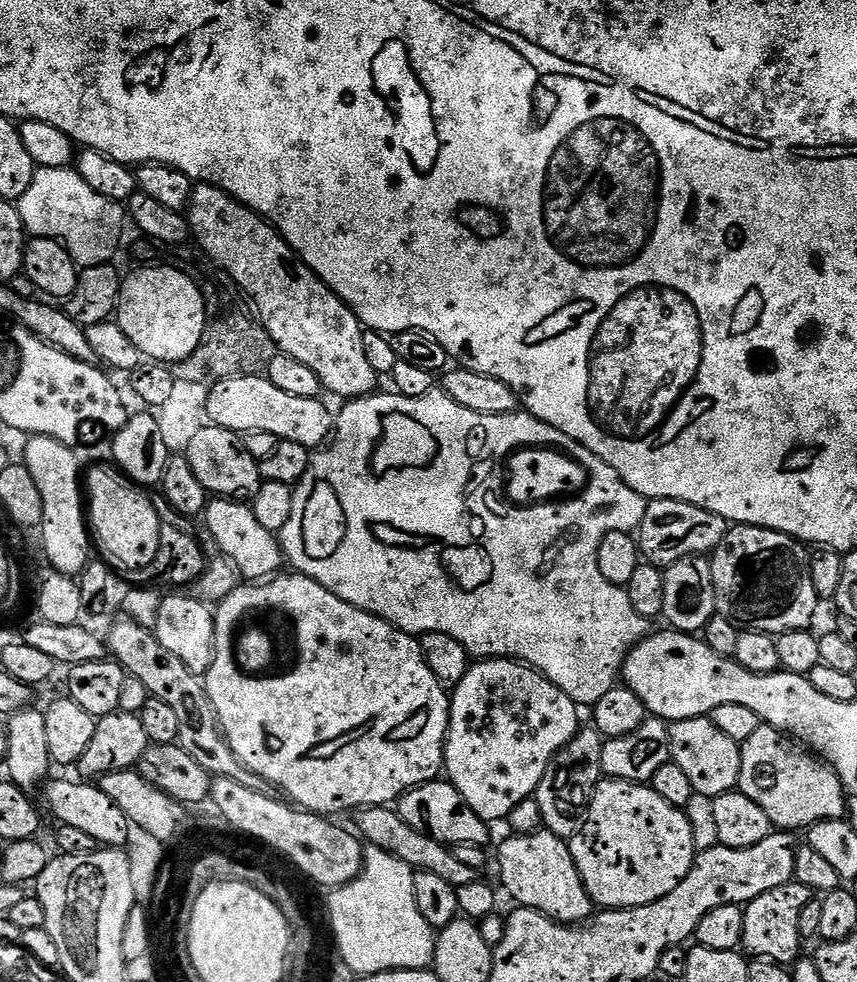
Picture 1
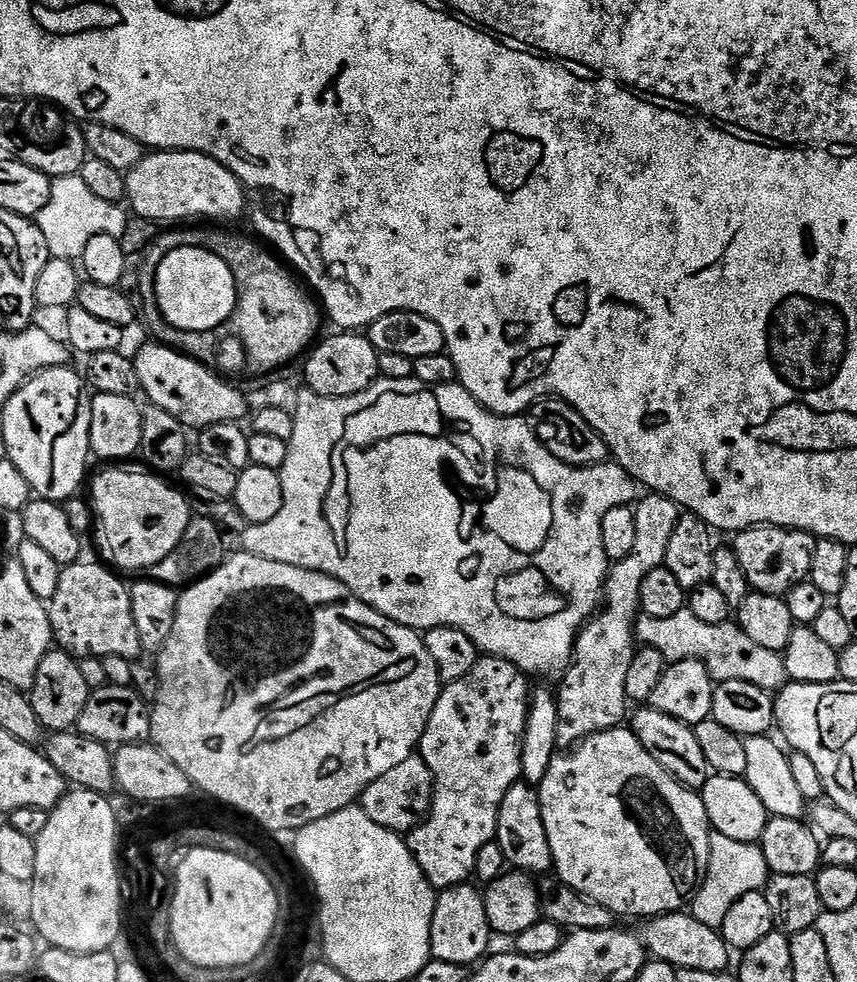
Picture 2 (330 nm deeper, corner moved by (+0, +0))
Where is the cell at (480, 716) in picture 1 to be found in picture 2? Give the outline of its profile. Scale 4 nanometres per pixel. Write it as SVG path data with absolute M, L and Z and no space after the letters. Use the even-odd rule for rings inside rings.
M481 655L480 661L458 682L443 685L430 722L420 739L418 754L432 771L432 808L427 816L407 833L408 849L433 888L443 890L465 883L475 873L478 850L493 843L502 798L521 779L520 747L528 721L529 677L518 666L497 656Z

